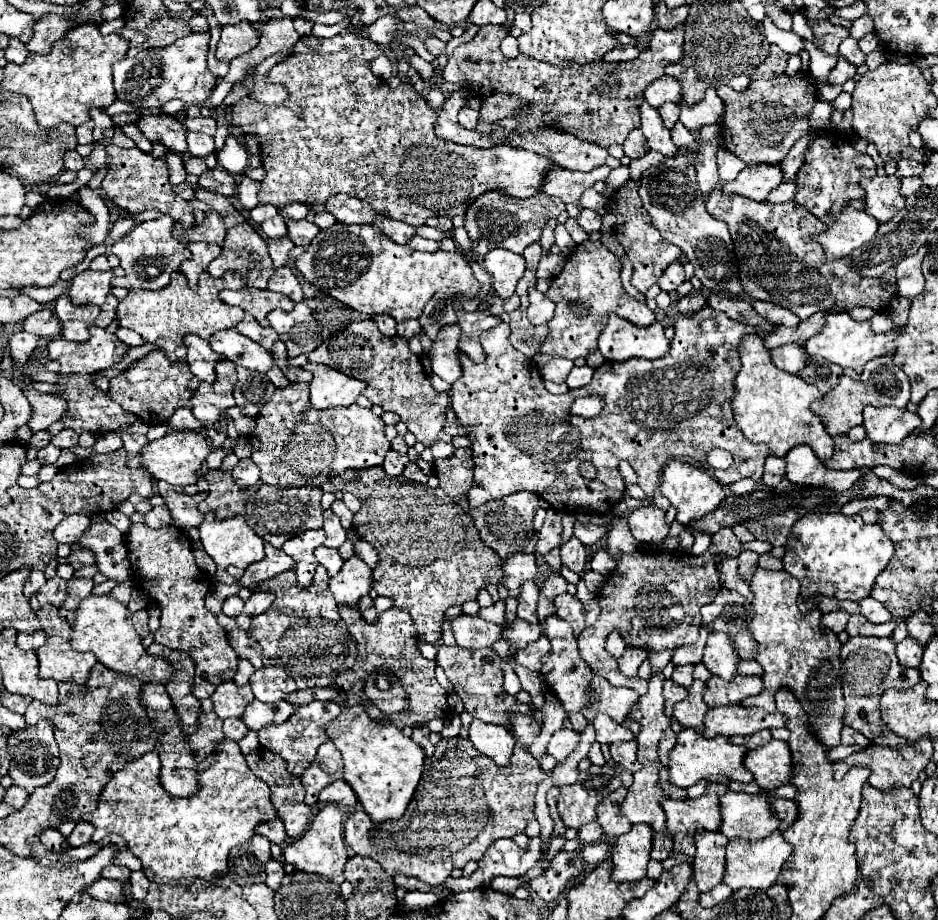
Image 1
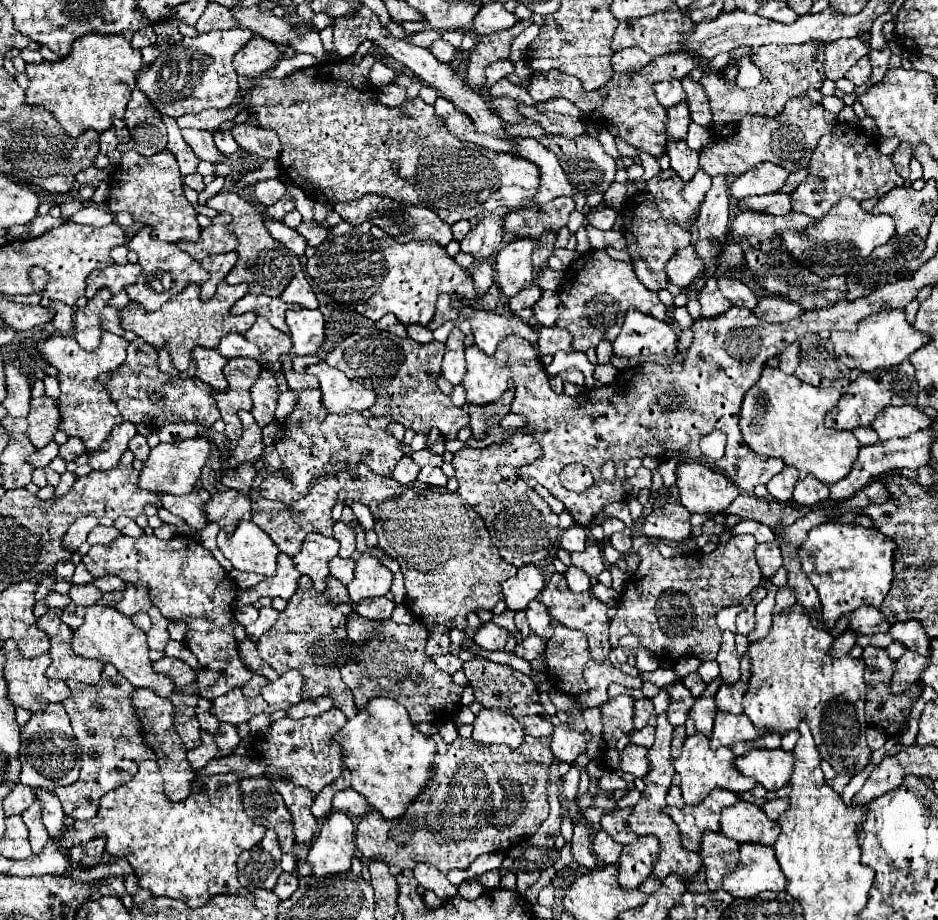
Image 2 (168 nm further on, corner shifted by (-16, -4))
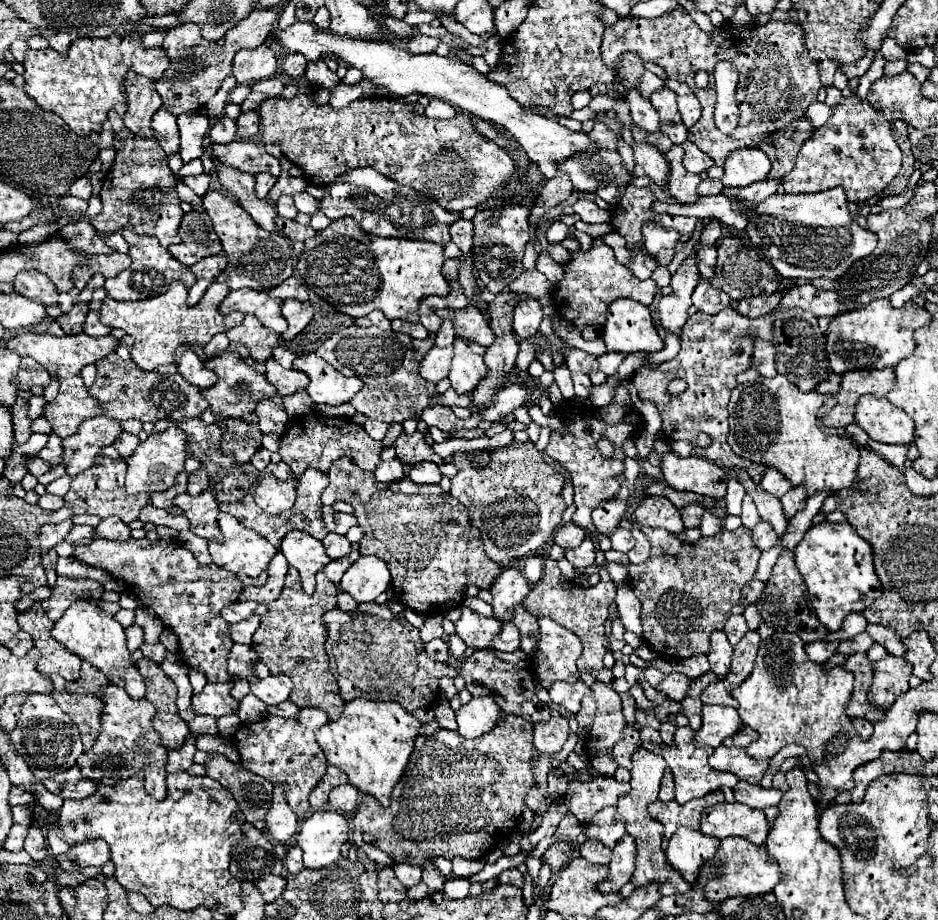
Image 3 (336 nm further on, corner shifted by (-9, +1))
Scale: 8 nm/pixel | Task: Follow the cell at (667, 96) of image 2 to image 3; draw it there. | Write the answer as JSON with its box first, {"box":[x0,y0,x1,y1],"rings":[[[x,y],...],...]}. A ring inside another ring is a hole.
{"box":[639,70,665,98],"rings":[[[645,70],[641,80],[639,80],[639,92],[641,92],[643,98],[649,98],[657,88],[663,88],[663,86],[665,86],[663,80],[659,76],[655,76],[653,72],[649,72],[649,70]]]}

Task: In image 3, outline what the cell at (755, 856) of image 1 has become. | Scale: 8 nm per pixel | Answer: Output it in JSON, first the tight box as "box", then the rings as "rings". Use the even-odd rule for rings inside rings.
{"box":[697,838,779,904],"rings":[[[741,838],[721,840],[715,856],[699,868],[699,876],[697,876],[697,884],[703,886],[703,896],[709,902],[717,902],[717,904],[735,896],[767,894],[773,890],[777,882],[779,882],[779,868],[777,864],[773,864],[773,860],[769,860],[765,848]]]}

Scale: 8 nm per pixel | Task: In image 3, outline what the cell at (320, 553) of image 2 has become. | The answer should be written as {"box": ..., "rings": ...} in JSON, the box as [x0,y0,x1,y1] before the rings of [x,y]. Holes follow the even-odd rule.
{"box":[279,530,329,594],"rings":[[[293,530],[281,540],[279,550],[287,558],[287,562],[299,570],[303,590],[307,594],[313,594],[315,592],[315,574],[319,570],[323,570],[329,562],[329,556],[325,554],[323,544],[305,532]]]}

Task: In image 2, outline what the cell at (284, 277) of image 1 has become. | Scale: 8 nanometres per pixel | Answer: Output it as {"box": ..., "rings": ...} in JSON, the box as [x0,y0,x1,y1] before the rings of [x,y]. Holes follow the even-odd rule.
{"box":[280,273,318,309],"rings":[[[298,273],[290,281],[290,285],[280,295],[280,299],[284,303],[296,303],[296,305],[302,305],[306,309],[316,309],[318,307],[318,299],[316,299],[316,295],[314,295],[314,291],[312,291],[304,273]]]}

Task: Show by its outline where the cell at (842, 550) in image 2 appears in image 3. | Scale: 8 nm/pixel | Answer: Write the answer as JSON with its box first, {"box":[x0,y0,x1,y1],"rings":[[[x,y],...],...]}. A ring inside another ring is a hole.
{"box":[795,522,881,632],"rings":[[[821,522],[811,526],[795,548],[795,562],[807,586],[811,606],[819,622],[835,632],[851,612],[867,610],[873,600],[881,596],[881,586],[873,568],[873,554],[869,544],[851,528],[849,522]]]}

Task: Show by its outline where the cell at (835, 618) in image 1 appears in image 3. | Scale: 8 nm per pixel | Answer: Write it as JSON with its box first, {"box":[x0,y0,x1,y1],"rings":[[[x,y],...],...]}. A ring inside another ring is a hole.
{"box":[805,642,839,664],"rings":[[[811,642],[811,644],[805,644],[805,652],[815,664],[823,664],[835,654],[837,646],[839,646],[837,642]]]}

